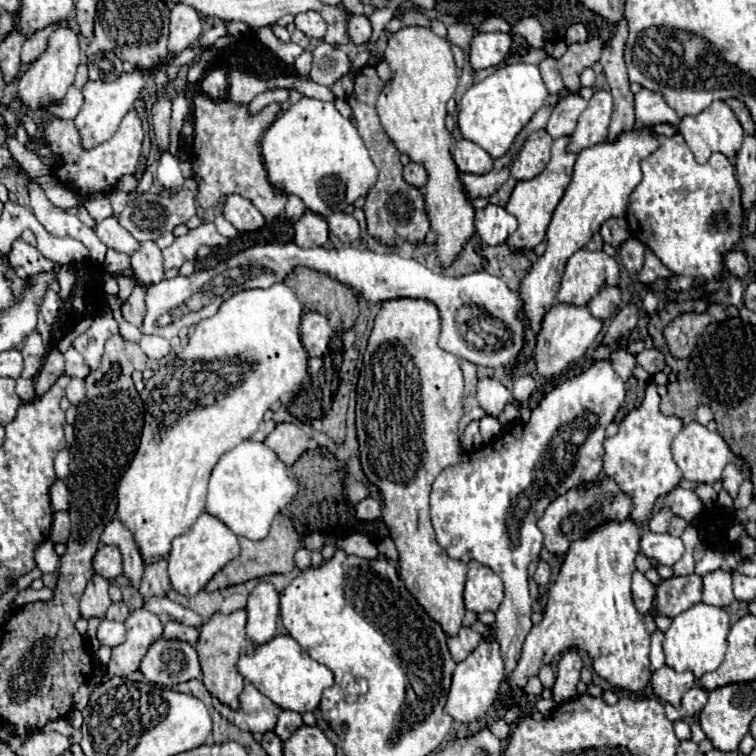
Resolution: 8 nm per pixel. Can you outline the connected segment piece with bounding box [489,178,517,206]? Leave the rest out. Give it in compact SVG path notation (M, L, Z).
M509 178L509 180L507 180L495 194L489 196L489 202L491 202L491 204L497 204L497 206L507 206L507 200L509 200L509 196L511 196L515 184L517 184L517 180Z

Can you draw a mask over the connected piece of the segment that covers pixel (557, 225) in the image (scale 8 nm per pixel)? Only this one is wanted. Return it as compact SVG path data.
M645 126L645 128L621 134L617 142L603 142L603 144L597 144L597 146L591 146L579 152L571 184L565 190L565 196L561 198L561 202L557 204L551 224L547 228L547 250L531 264L529 272L525 272L521 278L519 296L521 296L523 306L521 306L519 316L527 320L525 346L521 348L521 354L517 354L517 362L513 364L511 376L515 376L519 366L525 364L533 356L543 316L553 306L557 290L561 286L561 274L565 272L565 262L577 250L587 246L591 236L599 232L599 226L605 220L625 216L629 194L641 182L639 164L645 156L655 152L657 146L659 142L657 142L655 132L649 126Z

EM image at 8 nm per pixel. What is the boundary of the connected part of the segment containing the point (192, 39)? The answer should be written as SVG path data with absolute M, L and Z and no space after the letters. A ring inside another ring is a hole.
M175 4L171 10L171 34L169 34L169 50L173 54L183 52L193 46L201 36L201 18L193 6Z

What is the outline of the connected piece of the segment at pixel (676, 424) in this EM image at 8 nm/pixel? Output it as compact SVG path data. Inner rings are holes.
M649 378L645 388L645 400L639 408L631 410L619 424L619 432L613 438L607 438L603 442L605 454L603 454L603 472L611 478L615 478L625 494L633 498L633 514L631 518L635 522L643 522L651 516L651 506L659 496L665 496L671 492L679 480L681 470L673 460L671 454L671 442L685 426L679 416L663 416L659 412L659 394L657 384L653 378Z

